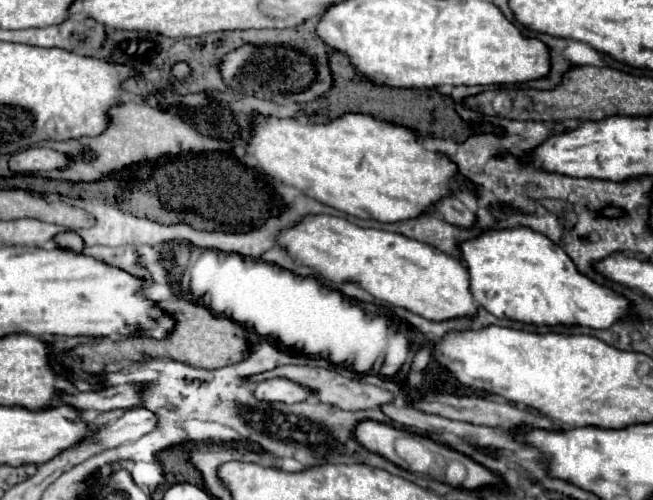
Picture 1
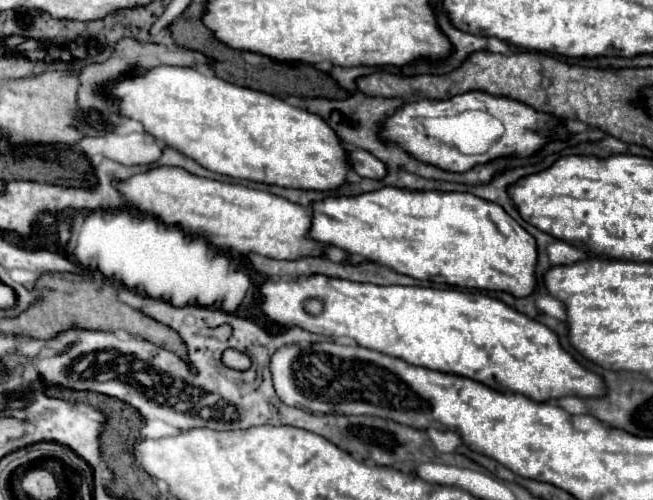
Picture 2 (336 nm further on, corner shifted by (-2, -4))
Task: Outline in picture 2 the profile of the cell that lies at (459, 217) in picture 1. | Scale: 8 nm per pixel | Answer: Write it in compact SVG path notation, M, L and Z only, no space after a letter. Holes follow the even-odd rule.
M350 150L348 152L348 160L352 164L352 168L356 170L356 174L364 176L364 178L376 178L376 180L382 180L388 170L386 170L386 164L382 160L378 160L376 156L372 156L370 152L364 152L364 150Z

